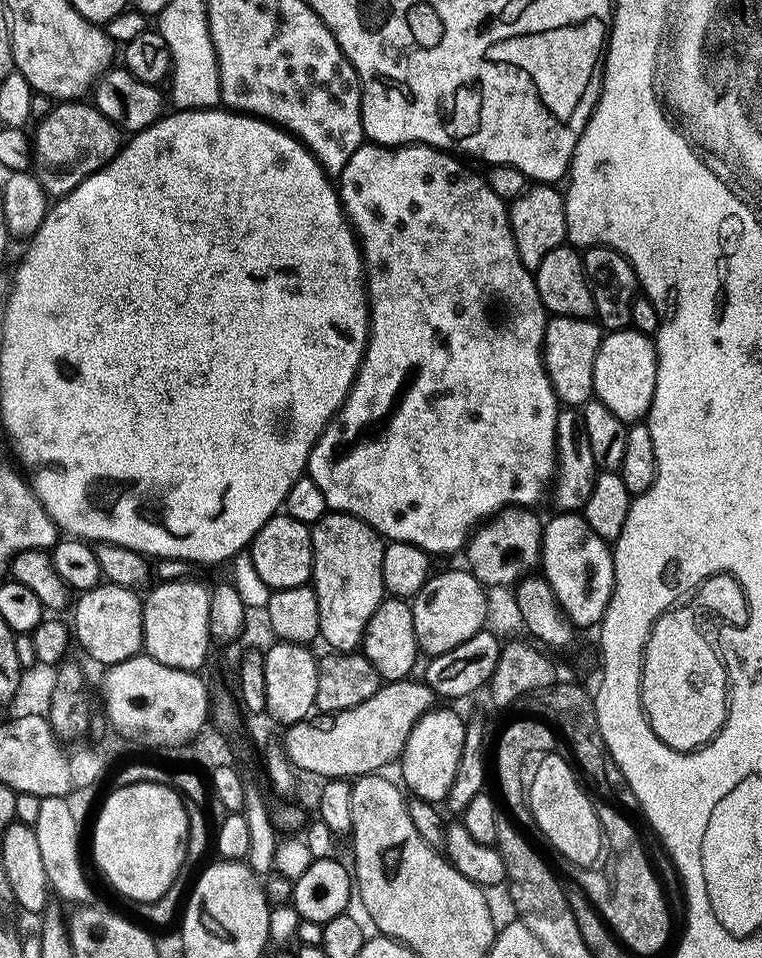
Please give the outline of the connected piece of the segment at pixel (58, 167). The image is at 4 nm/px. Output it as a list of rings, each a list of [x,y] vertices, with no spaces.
[[[65,100],[53,103],[50,112],[37,119],[34,128],[35,125],[36,133],[33,131],[30,136],[32,168],[36,180],[49,198],[59,198],[74,190],[74,186],[110,163],[122,147],[121,129],[88,102]]]

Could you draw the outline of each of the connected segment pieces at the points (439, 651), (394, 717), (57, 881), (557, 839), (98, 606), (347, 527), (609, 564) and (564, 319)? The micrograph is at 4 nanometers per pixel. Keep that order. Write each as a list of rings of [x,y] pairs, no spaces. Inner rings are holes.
[[[463,571],[429,575],[422,590],[418,590],[418,594],[411,601],[416,646],[423,655],[425,652],[425,657],[446,654],[485,627],[489,593],[483,584],[479,584],[472,577],[471,571]]]
[[[416,678],[381,683],[370,698],[353,708],[342,709],[328,720],[328,725],[312,724],[311,719],[287,725],[282,736],[285,754],[293,768],[312,776],[324,776],[325,781],[383,773],[387,764],[399,761],[410,730],[414,730],[418,718],[433,711],[435,700],[437,693]]]
[[[67,797],[40,799],[39,815],[33,828],[40,847],[42,866],[45,867],[49,889],[68,902],[83,906],[93,901],[92,888],[88,884],[82,864],[80,862],[80,848],[78,846],[78,822]]]
[[[541,755],[539,757],[539,759],[541,758],[540,765],[533,770],[532,780],[530,776],[530,783],[526,788],[528,809],[532,812],[532,824],[535,825],[535,827],[540,827],[541,834],[552,843],[553,850],[561,852],[570,863],[588,864],[584,866],[595,865],[592,863],[599,858],[600,847],[605,847],[606,844],[606,837],[602,831],[602,820],[598,815],[598,808],[596,812],[595,806],[592,805],[591,798],[584,793],[585,785],[582,783],[577,769],[570,763],[567,755],[565,755],[566,757],[543,756],[544,755]]]
[[[101,582],[97,588],[81,592],[75,597],[74,607],[71,609],[72,620],[70,619],[71,627],[74,629],[74,640],[75,643],[80,643],[81,650],[94,663],[111,666],[118,662],[126,662],[126,658],[131,656],[141,655],[144,647],[144,606],[141,597],[136,595],[131,588]]]
[[[329,510],[327,514],[316,524],[311,525],[312,530],[312,549],[314,550],[314,562],[312,563],[312,579],[310,587],[316,591],[318,598],[318,622],[320,623],[319,639],[325,640],[329,644],[328,648],[333,652],[355,653],[363,645],[364,631],[374,614],[378,610],[380,603],[386,598],[384,583],[382,582],[382,554],[384,553],[385,541],[374,531],[366,522],[362,522],[356,516],[351,516],[345,512],[334,512]]]
[[[557,511],[556,516],[544,520],[540,568],[544,579],[550,582],[558,606],[568,615],[568,621],[577,629],[595,629],[606,614],[606,606],[616,585],[614,562],[609,541],[598,538],[590,530],[590,522],[580,512]]]
[[[552,316],[549,319],[544,331],[544,365],[561,405],[582,406],[593,399],[594,358],[601,339],[602,328],[595,319],[578,316]]]

